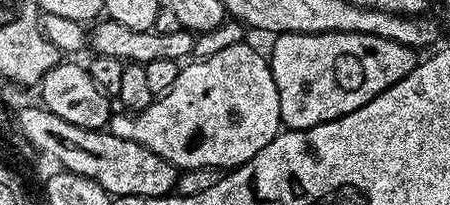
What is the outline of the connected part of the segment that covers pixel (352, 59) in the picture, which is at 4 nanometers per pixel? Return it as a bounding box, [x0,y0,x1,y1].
[268,33,415,129]

